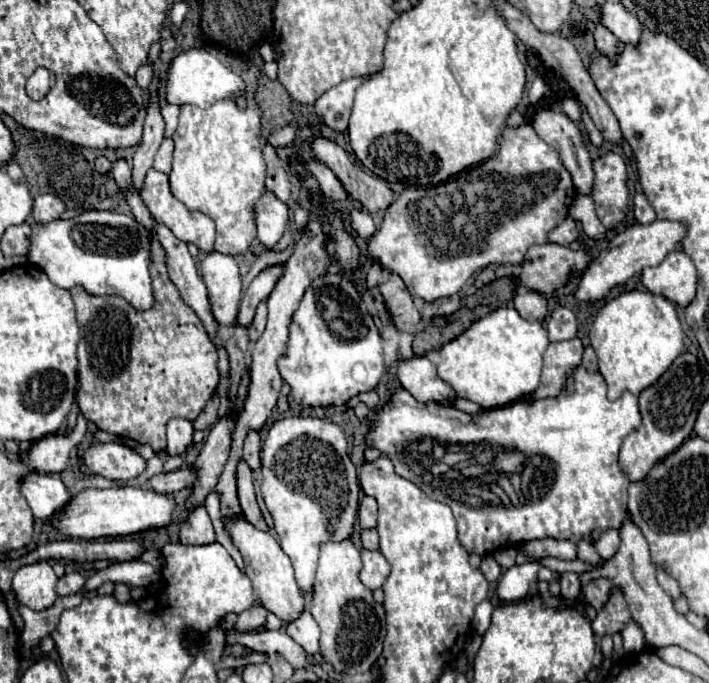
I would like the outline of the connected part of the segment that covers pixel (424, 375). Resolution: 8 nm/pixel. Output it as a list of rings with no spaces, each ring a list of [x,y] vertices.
[[[427,357],[399,361],[399,381],[421,403],[451,405],[459,395],[439,375],[437,367]]]

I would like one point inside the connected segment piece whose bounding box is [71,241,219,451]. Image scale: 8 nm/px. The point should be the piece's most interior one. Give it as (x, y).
(139, 369)

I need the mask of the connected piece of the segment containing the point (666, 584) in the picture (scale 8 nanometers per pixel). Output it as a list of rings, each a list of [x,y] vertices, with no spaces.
[[[657,565],[657,581],[659,581],[659,585],[661,585],[673,599],[677,599],[677,597],[681,595],[681,591],[679,591],[679,583],[665,571],[663,565]]]

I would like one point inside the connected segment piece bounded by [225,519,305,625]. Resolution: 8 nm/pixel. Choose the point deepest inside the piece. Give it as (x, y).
(270, 571)

